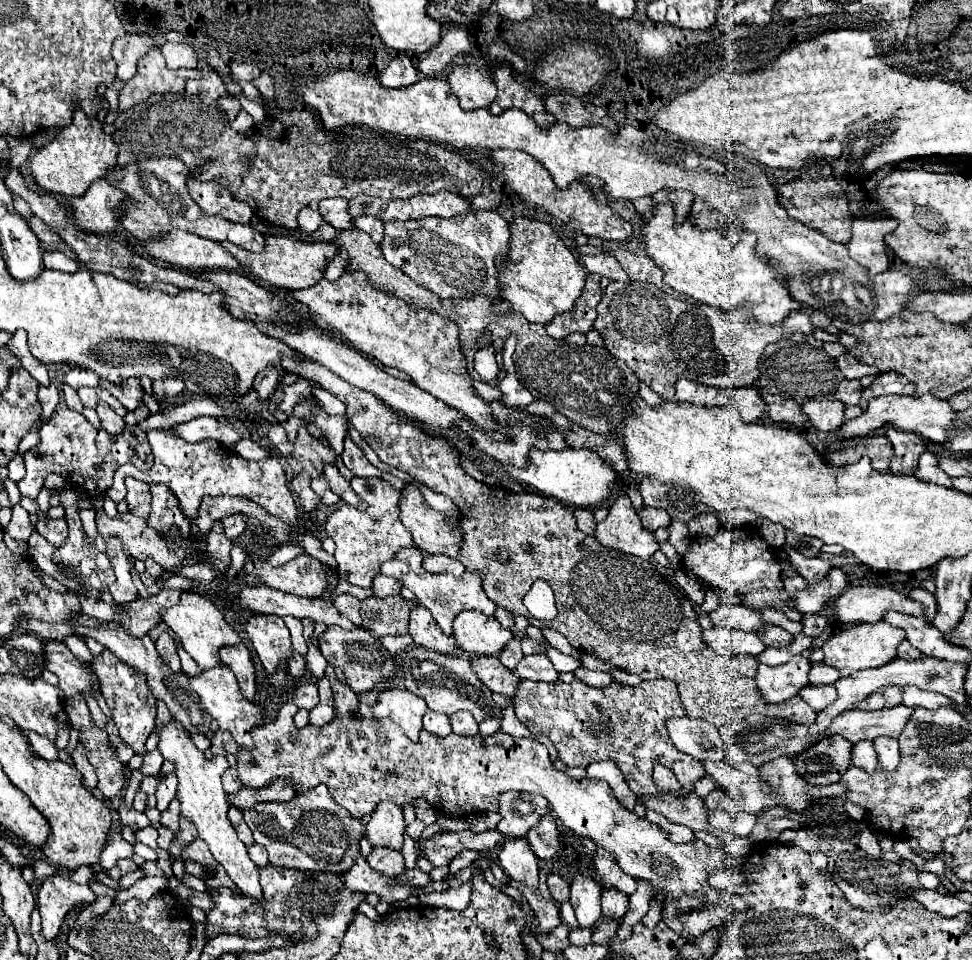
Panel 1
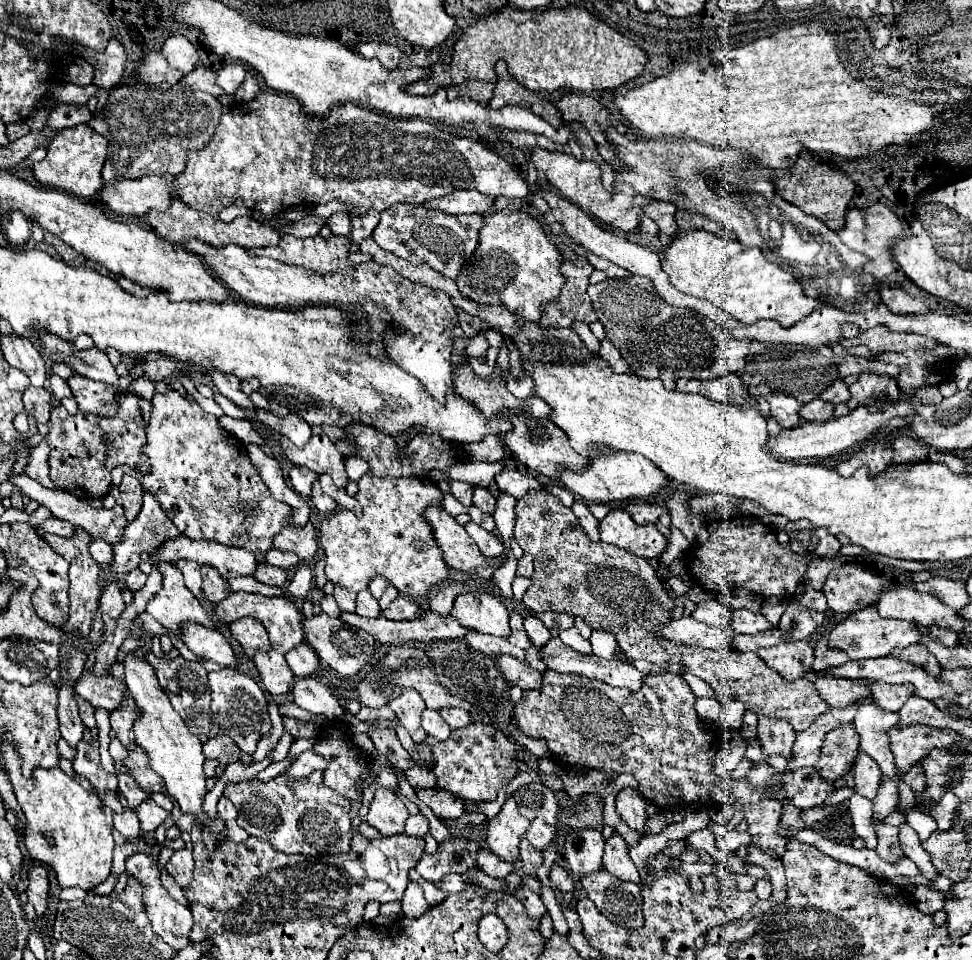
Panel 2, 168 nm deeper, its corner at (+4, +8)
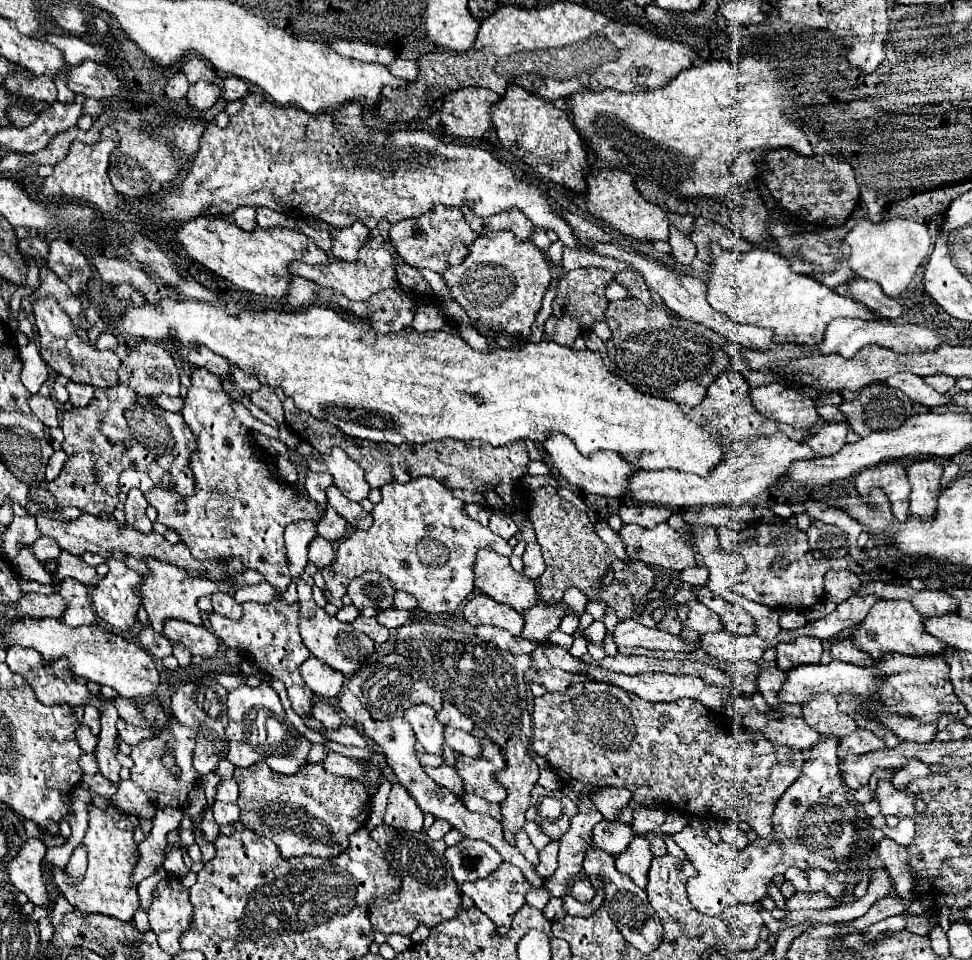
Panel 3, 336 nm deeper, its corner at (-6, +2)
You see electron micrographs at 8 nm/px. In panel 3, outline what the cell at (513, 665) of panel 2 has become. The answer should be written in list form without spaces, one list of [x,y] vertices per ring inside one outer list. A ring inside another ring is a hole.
[[[553,668],[547,672],[535,672],[535,670],[529,670],[529,672],[531,672],[531,680],[543,684],[547,692],[561,692],[561,690],[567,690],[571,684],[591,682],[589,674],[575,674],[575,672],[565,672],[559,668]]]

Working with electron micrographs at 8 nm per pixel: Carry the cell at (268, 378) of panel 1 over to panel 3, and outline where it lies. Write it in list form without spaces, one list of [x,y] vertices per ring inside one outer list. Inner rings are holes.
[[[233,368],[233,380],[235,380],[235,382],[239,384],[239,388],[241,388],[243,392],[247,392],[247,394],[255,392],[255,390],[261,386],[257,378],[251,378],[247,372],[243,372],[243,370],[239,370],[239,368]]]

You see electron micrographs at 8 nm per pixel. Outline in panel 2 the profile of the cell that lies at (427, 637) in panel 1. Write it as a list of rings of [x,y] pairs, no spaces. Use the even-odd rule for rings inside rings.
[[[399,596],[389,604],[389,608],[385,612],[381,612],[381,616],[389,618],[389,620],[413,620],[413,618],[421,616],[421,612],[423,612],[423,608],[415,600]]]

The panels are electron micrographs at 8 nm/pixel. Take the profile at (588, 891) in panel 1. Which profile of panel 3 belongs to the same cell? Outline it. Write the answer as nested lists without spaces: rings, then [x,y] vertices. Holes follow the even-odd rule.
[[[599,822],[593,828],[591,842],[609,854],[621,854],[633,840],[633,830],[629,824],[619,822]]]

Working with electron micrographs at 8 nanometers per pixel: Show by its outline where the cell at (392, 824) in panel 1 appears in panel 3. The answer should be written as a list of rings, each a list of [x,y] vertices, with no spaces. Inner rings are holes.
[[[401,784],[391,786],[385,824],[409,832],[421,832],[423,828],[423,812]]]

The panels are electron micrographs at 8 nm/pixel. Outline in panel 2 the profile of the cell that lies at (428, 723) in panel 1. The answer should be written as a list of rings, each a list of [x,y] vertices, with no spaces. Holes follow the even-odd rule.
[[[425,708],[423,716],[421,716],[421,726],[425,728],[425,732],[437,740],[447,740],[451,734],[449,724],[445,724],[445,720],[439,716],[437,710],[429,710]]]

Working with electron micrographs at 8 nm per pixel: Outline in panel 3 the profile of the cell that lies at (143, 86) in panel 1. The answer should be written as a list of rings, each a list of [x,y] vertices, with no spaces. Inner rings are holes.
[[[177,72],[169,82],[167,82],[167,96],[171,100],[179,100],[179,98],[185,98],[187,96],[187,88],[189,88],[189,82],[187,82],[187,76],[183,72]]]

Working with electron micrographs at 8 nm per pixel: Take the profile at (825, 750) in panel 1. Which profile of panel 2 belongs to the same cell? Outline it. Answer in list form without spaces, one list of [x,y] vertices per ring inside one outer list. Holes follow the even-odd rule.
[[[845,724],[825,734],[819,764],[815,766],[817,774],[825,780],[839,780],[843,778],[859,752],[859,734],[855,732],[853,724]]]

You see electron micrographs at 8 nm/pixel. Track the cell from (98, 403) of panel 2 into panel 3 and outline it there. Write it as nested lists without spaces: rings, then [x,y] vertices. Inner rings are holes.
[[[69,382],[67,384],[67,392],[69,392],[69,402],[73,406],[87,406],[95,388],[93,386],[87,386],[87,384],[73,384]]]

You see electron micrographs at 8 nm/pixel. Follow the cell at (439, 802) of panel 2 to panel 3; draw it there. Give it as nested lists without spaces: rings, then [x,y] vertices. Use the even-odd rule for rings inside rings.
[[[343,690],[341,698],[339,698],[339,710],[341,710],[341,714],[343,714],[347,720],[359,724],[361,732],[363,732],[369,740],[373,740],[373,742],[377,744],[377,748],[379,748],[379,752],[383,754],[387,766],[393,770],[393,774],[397,776],[397,780],[409,790],[409,794],[413,796],[413,800],[419,804],[419,808],[421,808],[423,812],[433,814],[435,818],[447,820],[455,830],[459,830],[459,832],[461,832],[463,836],[467,836],[467,838],[477,838],[477,840],[485,840],[487,844],[491,844],[491,846],[503,856],[505,862],[521,868],[521,872],[523,872],[523,876],[527,878],[527,882],[531,884],[531,888],[541,888],[541,886],[545,884],[545,878],[541,878],[541,876],[535,872],[535,866],[533,866],[531,862],[527,862],[513,844],[505,842],[501,824],[499,824],[495,818],[491,818],[489,814],[473,814],[473,812],[469,812],[469,810],[465,808],[465,804],[461,802],[459,796],[455,796],[455,794],[449,792],[447,788],[435,784],[435,782],[425,774],[425,770],[423,770],[423,766],[421,766],[421,762],[419,762],[419,758],[417,758],[417,752],[415,752],[415,734],[413,734],[413,730],[411,730],[411,724],[409,724],[405,718],[373,720],[371,714],[369,714],[369,712],[363,708],[363,704],[359,702],[359,698],[357,698],[355,694],[351,694],[351,690]]]

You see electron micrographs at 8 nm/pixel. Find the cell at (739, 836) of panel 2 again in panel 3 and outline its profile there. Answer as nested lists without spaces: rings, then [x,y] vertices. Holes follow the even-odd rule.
[[[827,736],[811,750],[811,758],[803,764],[801,776],[795,784],[791,784],[791,788],[785,790],[779,804],[775,804],[773,838],[755,838],[745,848],[735,848],[725,842],[715,844],[719,840],[718,831],[709,827],[705,836],[699,828],[699,820],[691,820],[687,828],[673,834],[673,840],[697,868],[697,876],[687,882],[687,894],[699,912],[717,916],[729,906],[761,902],[769,896],[769,890],[765,888],[771,886],[773,878],[777,874],[785,874],[791,866],[803,872],[821,868],[835,876],[841,884],[851,882],[847,862],[859,842],[855,826],[859,812],[847,798],[841,774],[837,770],[837,750],[833,750],[835,742],[837,738]]]

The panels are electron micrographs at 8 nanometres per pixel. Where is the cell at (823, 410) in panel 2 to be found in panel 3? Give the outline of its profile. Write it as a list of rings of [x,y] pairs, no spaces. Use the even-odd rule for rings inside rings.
[[[825,422],[807,440],[807,444],[811,446],[811,450],[815,450],[817,456],[829,456],[829,454],[839,452],[847,444],[845,436],[847,436],[847,424],[845,422],[839,422],[839,424]]]

